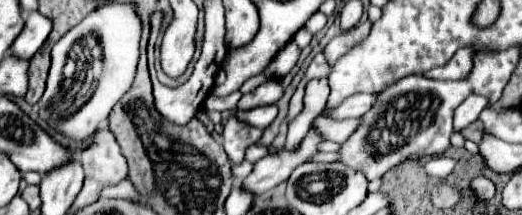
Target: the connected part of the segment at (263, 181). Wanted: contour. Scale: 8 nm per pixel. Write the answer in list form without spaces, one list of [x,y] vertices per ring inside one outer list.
[[[311,126],[297,150],[289,152],[283,148],[277,154],[269,154],[269,156],[261,158],[255,164],[253,172],[243,180],[245,188],[249,188],[249,192],[257,192],[257,194],[269,192],[277,184],[285,182],[297,166],[305,164],[311,156],[315,156],[319,152],[317,146],[321,142],[323,142],[323,134],[315,126]]]

